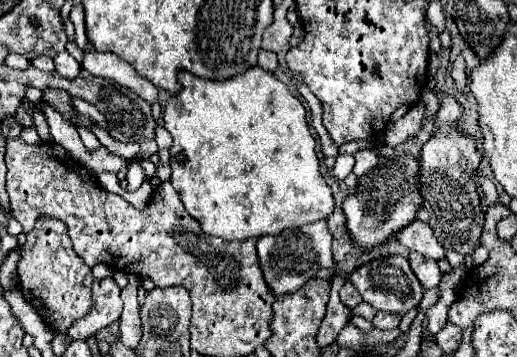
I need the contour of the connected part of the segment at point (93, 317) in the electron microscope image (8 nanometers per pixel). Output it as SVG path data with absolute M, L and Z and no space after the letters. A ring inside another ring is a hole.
M111 276L93 282L93 302L93 312L89 312L89 316L85 316L77 324L73 324L73 328L69 328L67 336L71 336L73 340L93 336L101 328L119 320L123 310L121 288Z

